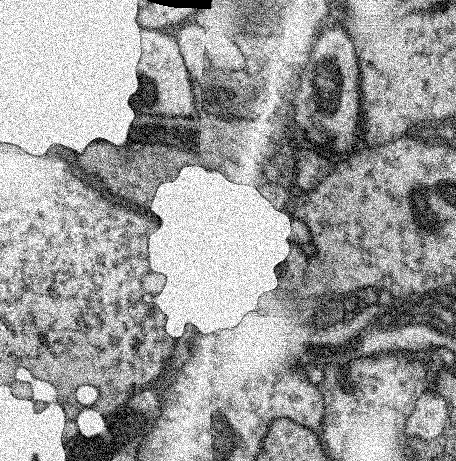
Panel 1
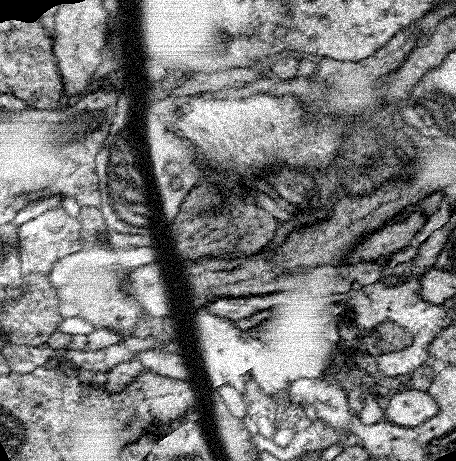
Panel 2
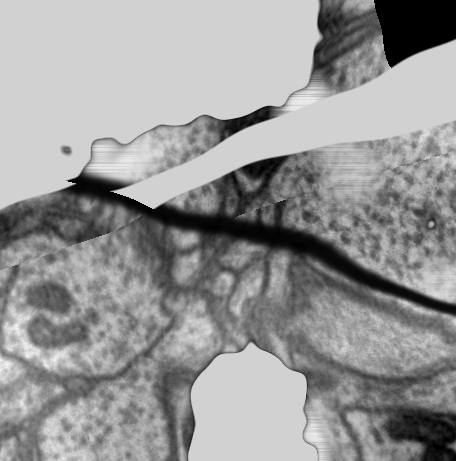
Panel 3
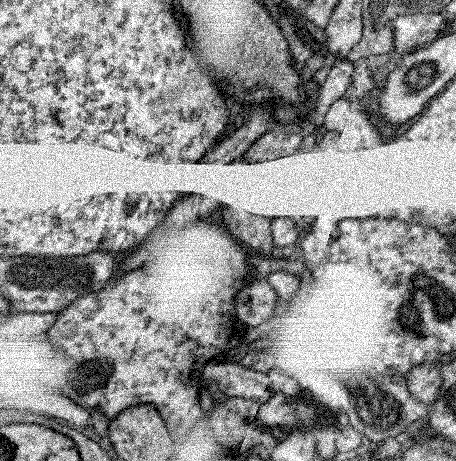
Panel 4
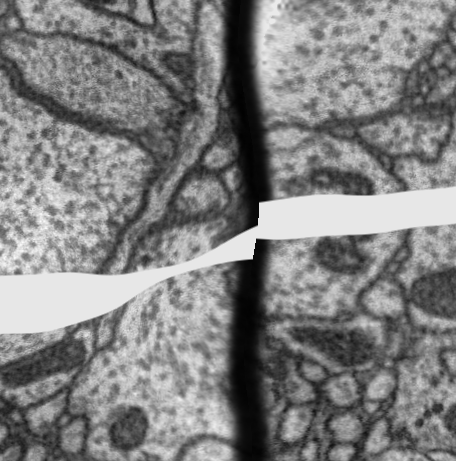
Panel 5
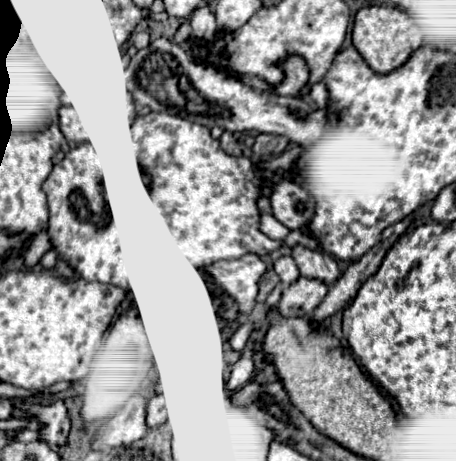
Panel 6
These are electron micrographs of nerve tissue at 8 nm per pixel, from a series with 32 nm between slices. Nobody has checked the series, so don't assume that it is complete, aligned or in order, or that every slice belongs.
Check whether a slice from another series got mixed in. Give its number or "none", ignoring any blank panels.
2

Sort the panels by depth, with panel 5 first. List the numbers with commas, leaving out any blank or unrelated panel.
5, 3, 4, 6, 1

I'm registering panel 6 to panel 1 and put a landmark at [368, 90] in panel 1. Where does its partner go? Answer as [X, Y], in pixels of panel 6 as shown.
[93, 339]

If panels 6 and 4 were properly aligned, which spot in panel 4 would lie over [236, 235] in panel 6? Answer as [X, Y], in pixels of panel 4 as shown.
[337, 242]

